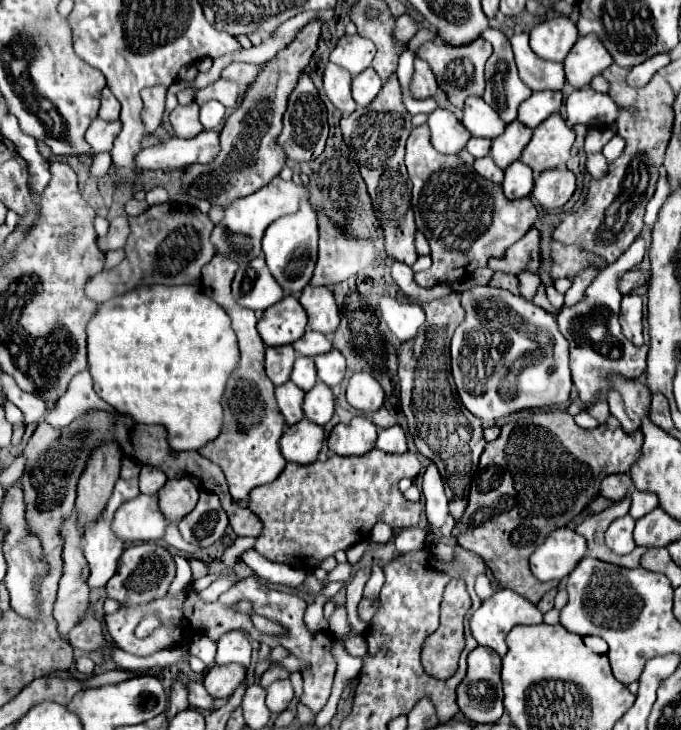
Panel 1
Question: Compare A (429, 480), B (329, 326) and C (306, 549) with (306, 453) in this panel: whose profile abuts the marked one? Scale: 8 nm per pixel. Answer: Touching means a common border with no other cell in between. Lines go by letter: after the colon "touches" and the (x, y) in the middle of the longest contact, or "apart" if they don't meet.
A: apart
B: apart
C: touches (302, 463)

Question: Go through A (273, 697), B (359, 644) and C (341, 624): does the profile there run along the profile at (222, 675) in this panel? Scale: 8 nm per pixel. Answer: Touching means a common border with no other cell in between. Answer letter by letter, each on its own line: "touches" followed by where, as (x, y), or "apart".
A: apart
B: apart
C: apart

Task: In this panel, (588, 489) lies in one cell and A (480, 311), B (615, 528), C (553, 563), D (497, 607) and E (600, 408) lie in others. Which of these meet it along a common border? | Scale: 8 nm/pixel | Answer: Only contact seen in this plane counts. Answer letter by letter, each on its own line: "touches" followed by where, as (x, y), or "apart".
A: touches (533, 412)
B: apart
C: touches (535, 550)
D: touches (519, 594)
E: touches (606, 421)

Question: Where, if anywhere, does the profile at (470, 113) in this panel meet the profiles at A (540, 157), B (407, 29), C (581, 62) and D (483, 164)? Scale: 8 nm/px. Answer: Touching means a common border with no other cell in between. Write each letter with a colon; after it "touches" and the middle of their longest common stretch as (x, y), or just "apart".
A: apart
B: apart
C: apart
D: apart

